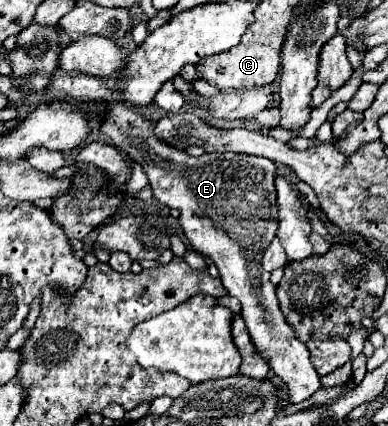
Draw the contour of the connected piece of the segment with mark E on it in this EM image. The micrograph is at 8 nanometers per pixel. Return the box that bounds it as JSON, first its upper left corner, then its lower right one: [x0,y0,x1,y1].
[48,70,322,404]

